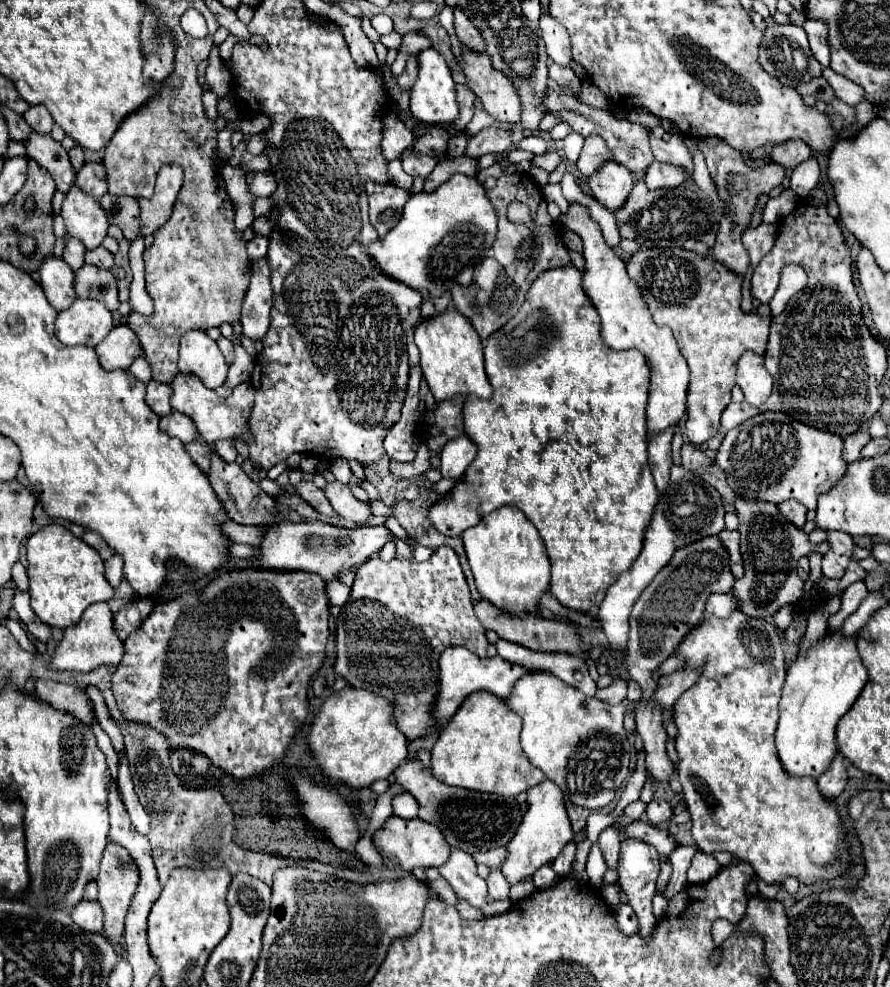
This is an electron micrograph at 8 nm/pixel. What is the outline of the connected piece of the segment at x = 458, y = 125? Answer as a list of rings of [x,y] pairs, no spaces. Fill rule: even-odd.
[[[456,85],[456,99],[458,99],[458,105],[460,105],[460,115],[454,123],[450,123],[454,129],[458,131],[464,131],[466,125],[470,123],[472,115],[474,115],[474,101],[476,101],[476,95],[464,87],[464,85]]]

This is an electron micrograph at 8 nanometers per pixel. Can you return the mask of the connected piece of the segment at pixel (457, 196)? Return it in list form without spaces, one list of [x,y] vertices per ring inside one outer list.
[[[454,175],[450,181],[442,183],[432,193],[416,193],[404,205],[404,215],[394,229],[388,231],[384,239],[374,241],[368,247],[368,253],[374,257],[378,267],[390,277],[418,289],[428,291],[432,297],[440,297],[446,291],[446,279],[468,285],[472,281],[474,267],[486,257],[498,233],[498,217],[490,199],[486,199],[486,189],[476,177]]]

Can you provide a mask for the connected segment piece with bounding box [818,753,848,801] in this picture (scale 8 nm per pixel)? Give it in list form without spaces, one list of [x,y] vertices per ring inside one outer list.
[[[838,753],[834,757],[834,763],[830,765],[830,769],[818,779],[818,789],[826,799],[836,799],[844,787],[846,787],[846,767],[844,767],[844,757]]]

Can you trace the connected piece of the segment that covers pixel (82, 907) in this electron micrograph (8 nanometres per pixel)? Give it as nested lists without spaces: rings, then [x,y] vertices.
[[[80,901],[74,909],[72,909],[72,919],[78,927],[82,927],[82,931],[90,931],[90,933],[102,933],[102,909],[98,905],[98,901]]]

